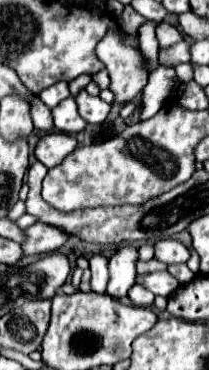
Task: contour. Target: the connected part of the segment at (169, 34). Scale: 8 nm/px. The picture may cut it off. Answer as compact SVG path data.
M160 22L156 26L156 36L158 36L158 42L160 42L160 48L168 48L168 46L174 46L178 42L184 40L182 32L174 26L170 26L168 22Z

